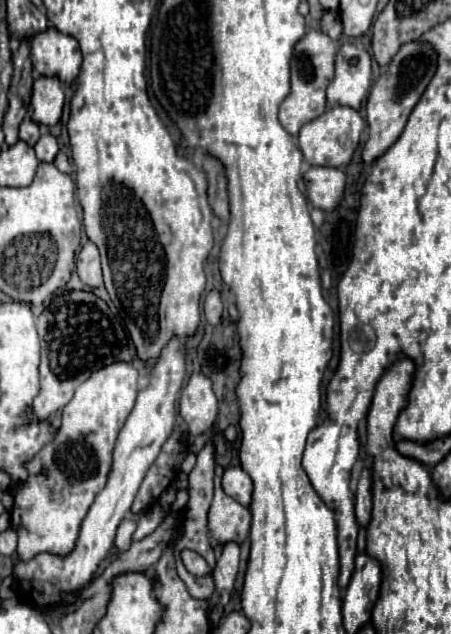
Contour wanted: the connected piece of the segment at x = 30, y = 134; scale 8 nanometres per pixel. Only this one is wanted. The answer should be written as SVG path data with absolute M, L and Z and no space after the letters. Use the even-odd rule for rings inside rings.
M27 116L27 118L23 120L23 124L19 126L19 138L25 140L27 144L35 146L37 140L39 140L39 136L41 136L41 126L39 126L37 122L33 122L33 120Z

